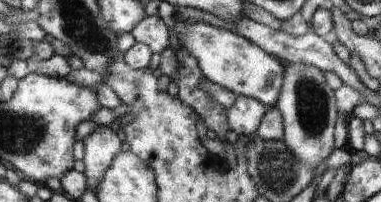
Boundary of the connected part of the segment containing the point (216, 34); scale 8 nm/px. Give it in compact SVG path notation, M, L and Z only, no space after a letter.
M178 17L175 21L175 31L181 47L187 48L193 57L196 57L200 70L207 80L211 80L239 96L256 99L268 108L277 104L286 74L284 63L247 38L231 31L205 22L185 22L179 20Z

